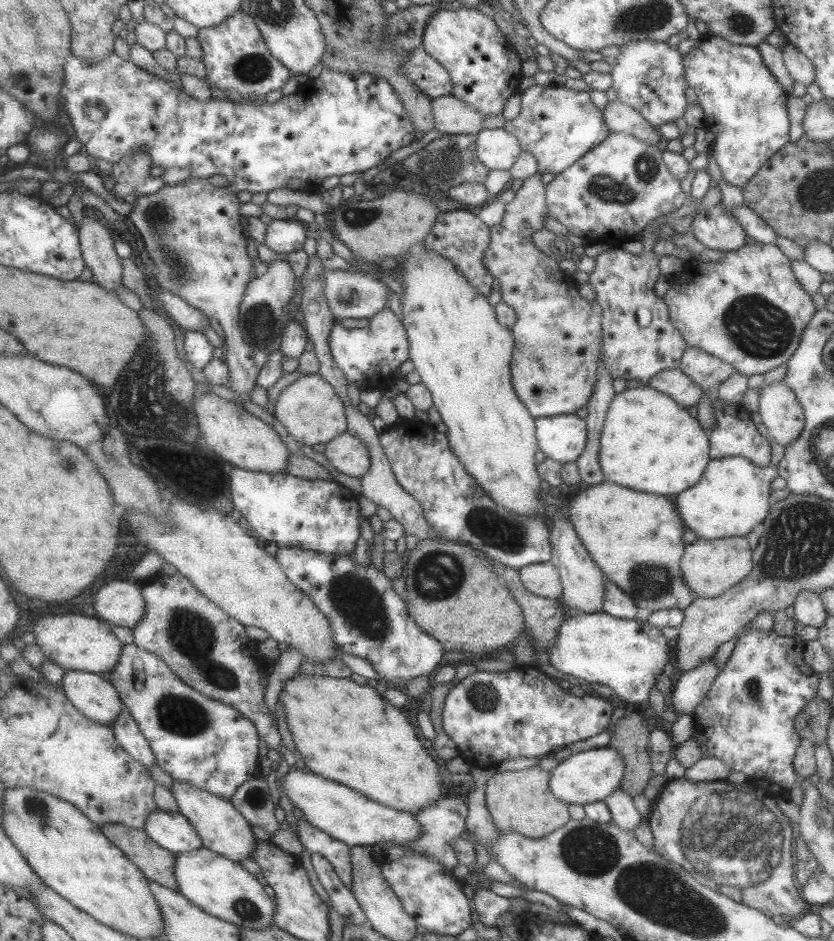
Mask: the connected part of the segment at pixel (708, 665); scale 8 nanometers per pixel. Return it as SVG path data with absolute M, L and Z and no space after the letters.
M714 657L702 665L678 674L672 691L672 706L682 715L693 715L696 707L704 700L721 668L716 667Z

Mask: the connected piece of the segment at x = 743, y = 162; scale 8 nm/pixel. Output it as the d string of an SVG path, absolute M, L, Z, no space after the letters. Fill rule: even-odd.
M705 36L690 52L683 54L683 59L687 84L696 91L705 115L704 128L715 136L709 148L710 156L716 159L724 181L742 190L767 160L789 142L788 92L764 64L757 46L737 45L726 38Z

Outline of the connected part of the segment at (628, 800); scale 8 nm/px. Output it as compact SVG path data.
M618 787L603 801L610 809L611 822L618 825L622 830L633 832L633 828L643 816L636 810L632 797L624 789Z

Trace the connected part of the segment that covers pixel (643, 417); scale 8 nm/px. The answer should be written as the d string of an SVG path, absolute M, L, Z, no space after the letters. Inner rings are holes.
M647 385L616 393L605 416L600 442L599 461L605 482L614 482L648 494L679 495L702 478L712 459L709 455L709 433L698 419L692 417L687 408L680 406L670 395Z

